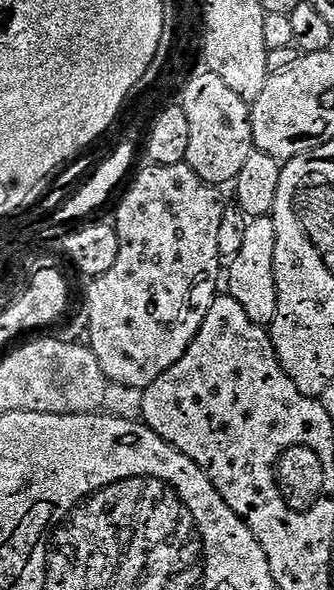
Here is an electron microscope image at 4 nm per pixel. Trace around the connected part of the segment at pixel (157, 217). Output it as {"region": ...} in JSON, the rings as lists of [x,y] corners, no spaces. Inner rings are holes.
{"region":[[[186,162],[166,167],[145,165],[135,175],[117,207],[119,255],[107,273],[90,282],[93,284],[85,295],[85,319],[89,322],[87,345],[95,353],[106,380],[144,389],[187,353],[207,309],[219,294],[217,278],[222,278],[223,260],[217,234],[226,204],[221,203],[217,192],[220,190],[214,184],[204,183]]]}

